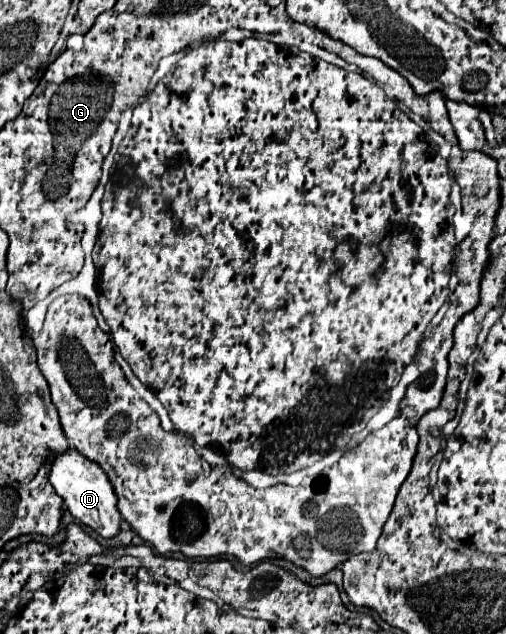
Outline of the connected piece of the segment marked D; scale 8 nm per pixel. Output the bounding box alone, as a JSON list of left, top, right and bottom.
[48,449,120,537]

